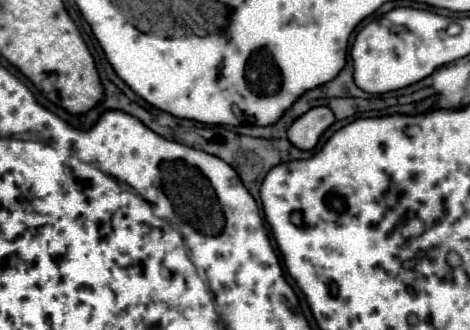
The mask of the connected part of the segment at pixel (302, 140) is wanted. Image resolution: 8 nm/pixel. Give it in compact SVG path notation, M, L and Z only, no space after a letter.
M313 107L305 115L293 121L287 129L287 139L297 149L313 149L321 137L321 133L335 121L335 115L329 107Z

